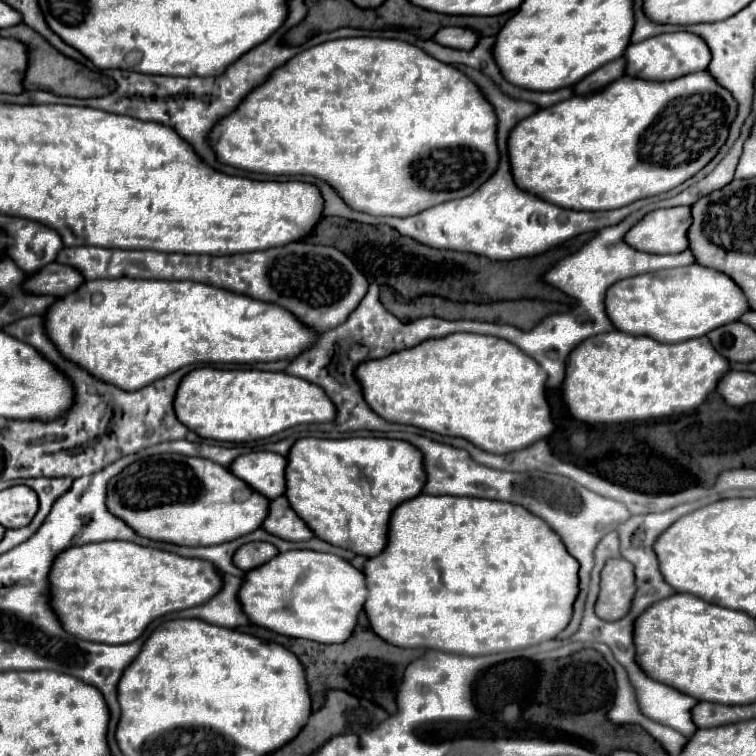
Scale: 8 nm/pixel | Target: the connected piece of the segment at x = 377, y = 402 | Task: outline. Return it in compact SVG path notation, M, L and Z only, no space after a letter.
M453 333L437 339L427 339L419 347L397 351L387 359L363 361L355 369L355 375L359 375L359 383L363 383L363 395L367 395L371 409L377 415L383 415L389 423L413 425L423 431L449 437L463 437L475 443L475 447L489 453L501 455L519 451L553 433L553 421L549 405L545 401L547 373L535 359L499 337Z

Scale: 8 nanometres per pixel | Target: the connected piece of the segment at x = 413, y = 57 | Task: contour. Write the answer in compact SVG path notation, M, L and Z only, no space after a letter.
M349 37L349 39L333 39L311 49L301 51L295 59L289 59L283 67L277 67L265 83L255 87L227 119L219 119L219 123L209 131L211 149L217 151L217 159L225 165L239 167L245 171L255 173L269 173L269 175L313 175L329 183L337 195L355 211L363 211L369 215L391 215L391 217L411 217L419 211L425 211L433 205L459 199L471 195L485 183L493 171L497 169L499 151L495 145L495 113L491 105L485 103L479 87L455 67L441 63L427 55L423 49L409 45L399 39L381 39L381 37Z

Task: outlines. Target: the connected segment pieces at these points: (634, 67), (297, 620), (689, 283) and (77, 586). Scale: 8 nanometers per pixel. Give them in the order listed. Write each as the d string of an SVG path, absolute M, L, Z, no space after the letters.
M677 31L677 33L657 35L641 43L633 43L627 47L623 57L627 59L627 75L651 81L671 81L695 71L705 71L711 61L711 51L699 35Z
M299 549L277 553L275 559L269 559L267 563L263 563L263 567L245 573L243 583L237 591L237 601L253 625L265 627L279 635L311 639L317 643L343 643L351 635L357 623L357 613L363 609L365 597L367 597L367 587L363 571L355 569L337 555L319 551L299 551Z
M693 263L635 275L611 285L605 295L605 311L613 327L623 333L645 335L661 343L677 343L707 335L711 329L735 321L741 313L749 311L749 307L733 279Z
M101 541L69 547L57 555L49 575L49 603L67 633L95 643L123 645L135 641L153 619L209 601L215 593L219 593L221 585L223 581L209 561L187 559L129 541Z

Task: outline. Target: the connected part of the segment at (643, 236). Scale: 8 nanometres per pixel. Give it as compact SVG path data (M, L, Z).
M689 207L657 209L647 213L631 231L627 243L647 253L681 253L689 247L687 229L691 225Z

